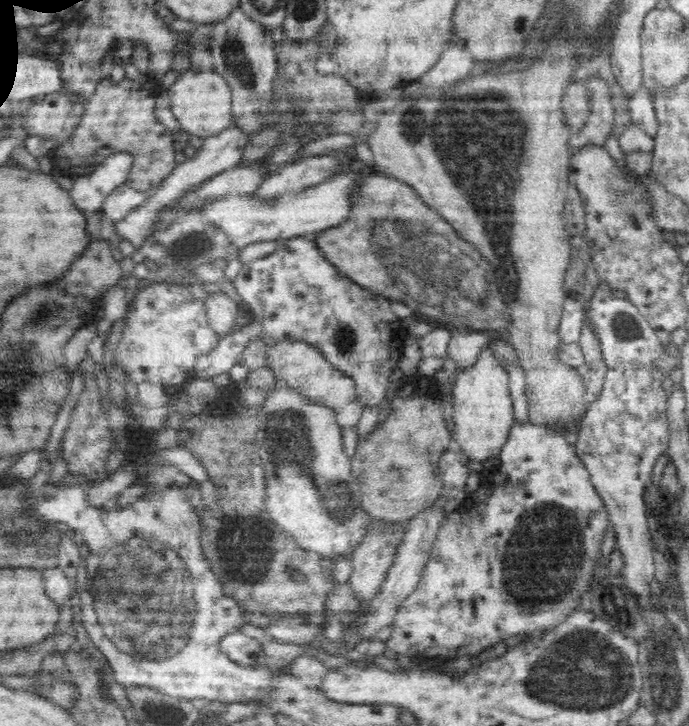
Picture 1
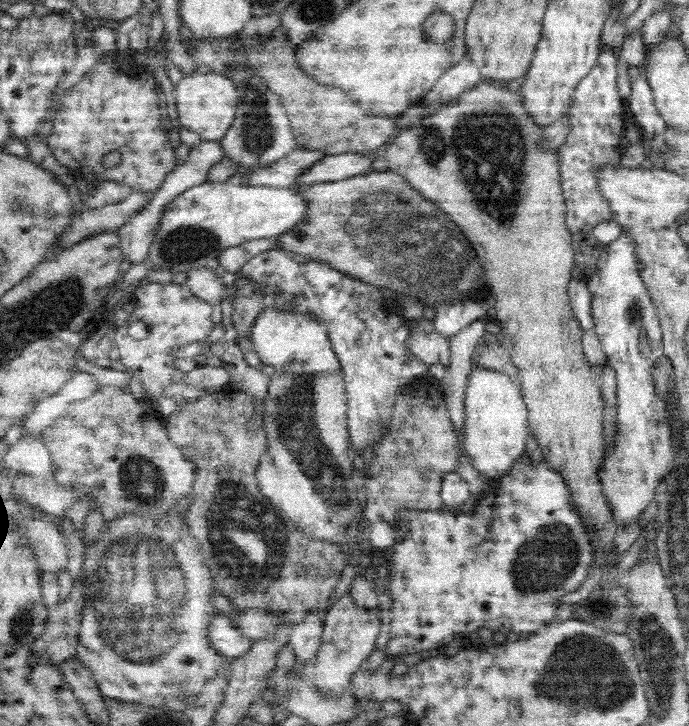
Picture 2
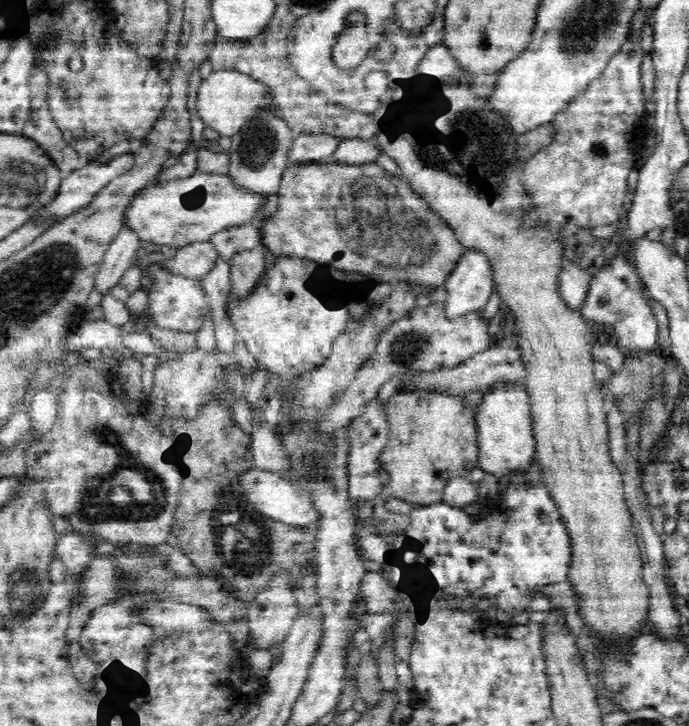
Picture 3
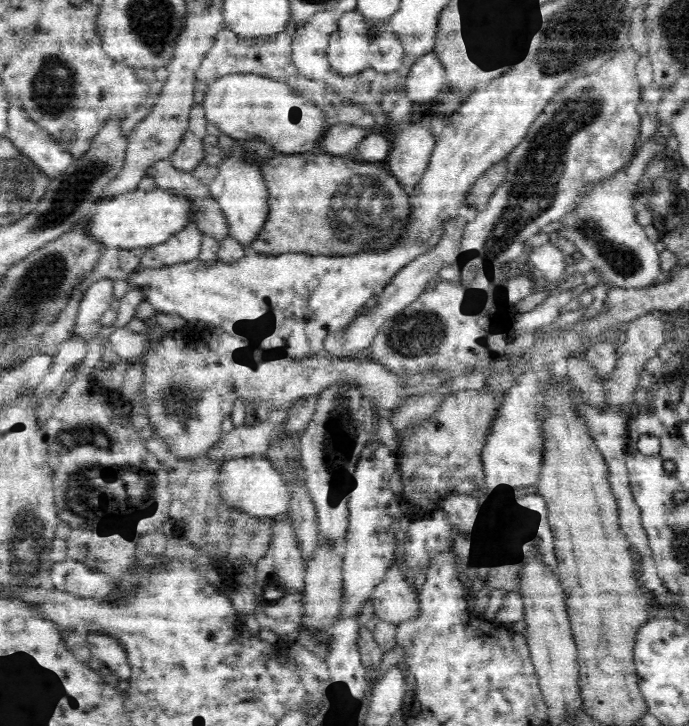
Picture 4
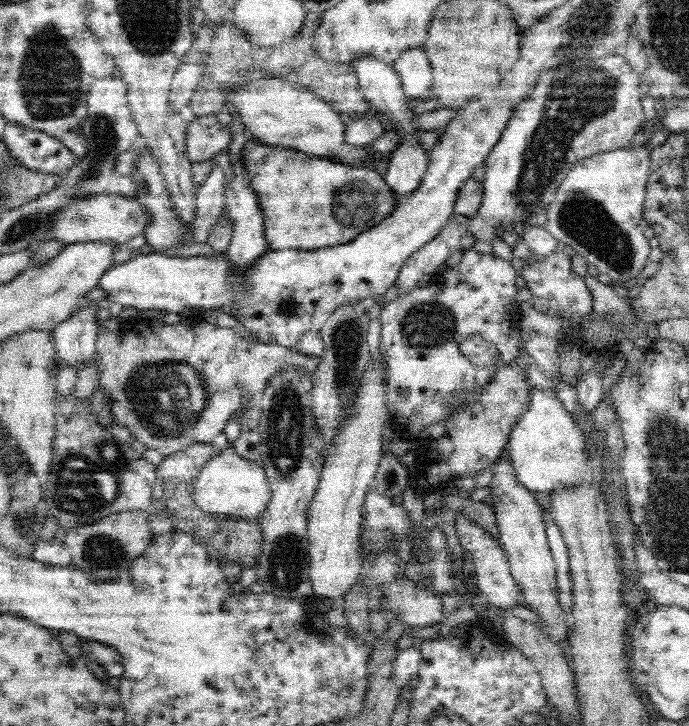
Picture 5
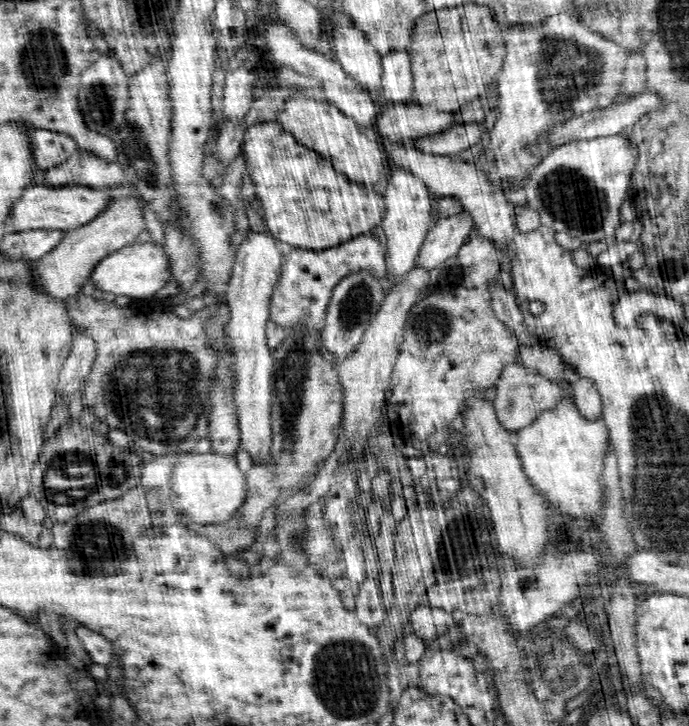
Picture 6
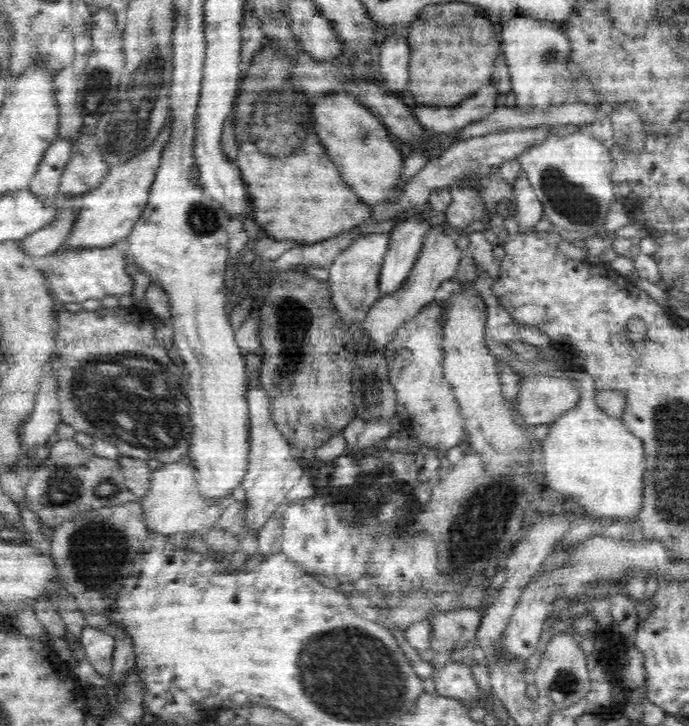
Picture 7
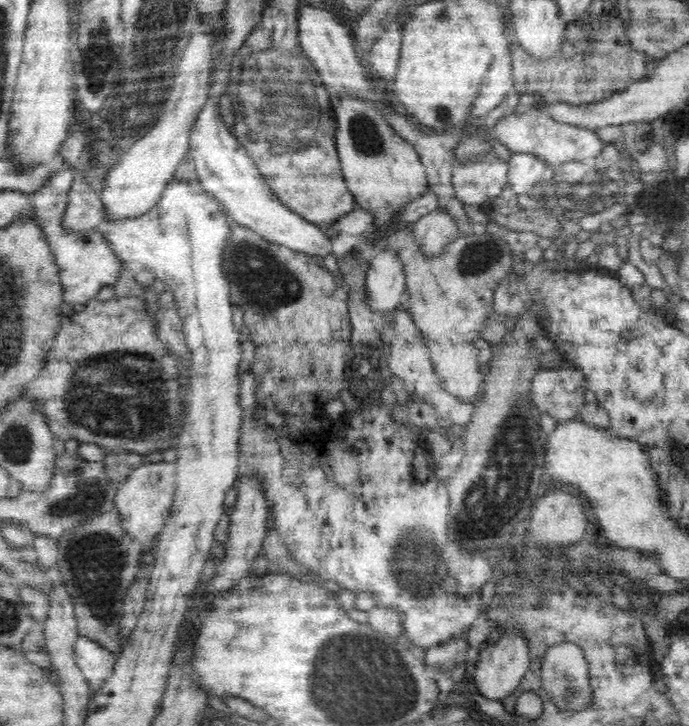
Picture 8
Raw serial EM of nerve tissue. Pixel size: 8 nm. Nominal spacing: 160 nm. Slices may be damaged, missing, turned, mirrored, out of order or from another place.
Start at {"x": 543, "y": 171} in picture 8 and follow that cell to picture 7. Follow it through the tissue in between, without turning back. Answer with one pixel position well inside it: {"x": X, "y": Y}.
{"x": 529, "y": 212}

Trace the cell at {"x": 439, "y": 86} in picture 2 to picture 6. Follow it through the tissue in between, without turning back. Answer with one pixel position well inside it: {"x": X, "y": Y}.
{"x": 396, "y": 70}

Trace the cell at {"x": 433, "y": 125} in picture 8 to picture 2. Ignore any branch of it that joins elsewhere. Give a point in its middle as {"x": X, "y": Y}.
{"x": 502, "y": 33}

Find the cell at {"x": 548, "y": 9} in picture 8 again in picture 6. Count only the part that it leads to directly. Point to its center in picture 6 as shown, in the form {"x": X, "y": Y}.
{"x": 554, "y": 71}

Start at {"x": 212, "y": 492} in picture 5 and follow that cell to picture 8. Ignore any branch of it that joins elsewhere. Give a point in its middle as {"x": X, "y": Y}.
{"x": 144, "y": 499}

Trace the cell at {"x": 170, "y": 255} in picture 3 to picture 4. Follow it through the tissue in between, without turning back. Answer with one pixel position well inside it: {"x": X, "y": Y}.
{"x": 186, "y": 244}

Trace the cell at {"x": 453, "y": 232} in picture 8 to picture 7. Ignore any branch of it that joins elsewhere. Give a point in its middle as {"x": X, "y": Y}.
{"x": 439, "y": 257}

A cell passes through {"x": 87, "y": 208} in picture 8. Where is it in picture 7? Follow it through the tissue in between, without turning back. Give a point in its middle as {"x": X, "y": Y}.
{"x": 49, "y": 239}

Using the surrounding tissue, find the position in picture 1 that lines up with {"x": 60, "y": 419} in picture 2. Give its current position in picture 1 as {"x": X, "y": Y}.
{"x": 67, "y": 428}

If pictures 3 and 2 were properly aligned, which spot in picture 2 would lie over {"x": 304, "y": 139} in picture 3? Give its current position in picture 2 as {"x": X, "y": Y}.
{"x": 306, "y": 144}

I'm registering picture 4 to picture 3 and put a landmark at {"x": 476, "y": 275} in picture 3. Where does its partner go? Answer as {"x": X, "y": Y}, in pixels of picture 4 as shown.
{"x": 471, "y": 275}

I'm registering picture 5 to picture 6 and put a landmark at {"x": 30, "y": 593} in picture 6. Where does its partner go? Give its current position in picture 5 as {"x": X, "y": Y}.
{"x": 38, "y": 602}

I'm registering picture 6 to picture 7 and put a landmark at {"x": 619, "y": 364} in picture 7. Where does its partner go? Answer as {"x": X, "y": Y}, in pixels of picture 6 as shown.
{"x": 603, "y": 363}

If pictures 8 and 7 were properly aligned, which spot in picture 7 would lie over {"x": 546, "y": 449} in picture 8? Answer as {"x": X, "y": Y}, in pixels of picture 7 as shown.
{"x": 557, "y": 442}

